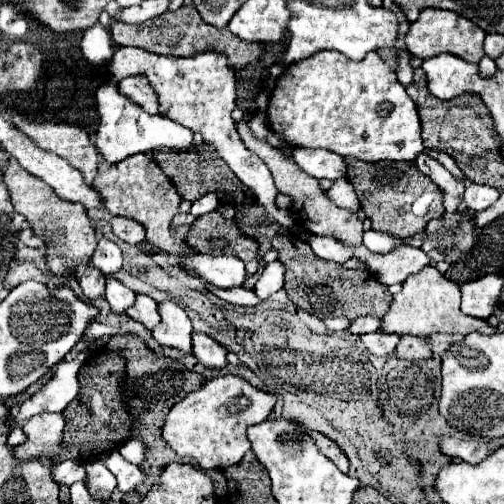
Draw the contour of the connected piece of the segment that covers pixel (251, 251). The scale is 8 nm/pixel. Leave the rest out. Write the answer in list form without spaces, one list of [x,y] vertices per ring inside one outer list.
[[[218,212],[196,218],[188,244],[200,254],[232,254],[246,264],[248,276],[258,268],[258,242],[240,232],[234,220],[222,218]]]

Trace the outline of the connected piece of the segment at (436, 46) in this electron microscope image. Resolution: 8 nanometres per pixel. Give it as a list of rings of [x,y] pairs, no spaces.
[[[426,8],[422,10],[422,14],[418,16],[418,20],[410,26],[410,32],[406,36],[406,44],[410,54],[426,60],[432,56],[438,56],[442,52],[450,52],[454,56],[460,56],[468,62],[480,62],[484,56],[484,38],[486,32],[476,26],[474,22],[470,22],[468,18],[462,18],[456,12],[450,10],[436,10],[436,8]]]

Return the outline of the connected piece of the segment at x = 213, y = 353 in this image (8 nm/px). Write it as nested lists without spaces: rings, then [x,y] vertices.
[[[192,334],[192,354],[210,368],[226,366],[226,348],[220,346],[214,338],[208,334]]]

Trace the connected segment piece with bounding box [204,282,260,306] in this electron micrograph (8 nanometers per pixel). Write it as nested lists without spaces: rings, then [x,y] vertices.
[[[204,282],[204,286],[206,286],[206,290],[214,292],[224,302],[230,302],[230,304],[236,304],[236,306],[256,306],[260,302],[258,296],[256,296],[256,292],[254,290],[248,290],[244,286],[236,286],[236,288],[228,288],[228,290],[218,288],[218,286],[212,286],[208,282]]]

